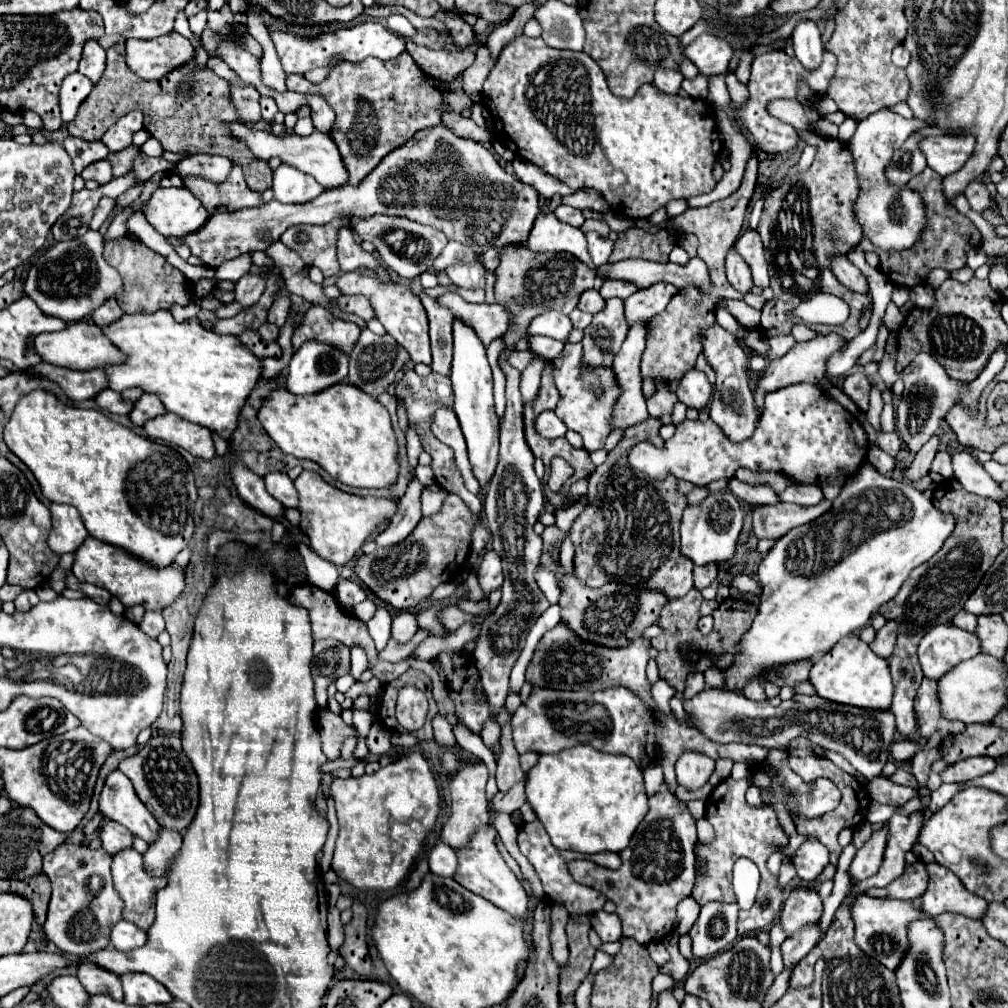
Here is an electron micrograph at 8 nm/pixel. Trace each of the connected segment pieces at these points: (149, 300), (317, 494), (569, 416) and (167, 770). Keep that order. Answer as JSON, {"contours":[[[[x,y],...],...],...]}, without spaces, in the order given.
{"contours":[[[[116,238],[104,242],[104,260],[116,268],[124,280],[124,296],[118,298],[120,308],[126,314],[150,314],[160,310],[168,310],[172,304],[188,304],[192,300],[192,282],[184,278],[184,274],[172,268],[164,256],[150,250],[142,242],[128,242],[128,238]]],[[[304,470],[296,482],[298,490],[298,510],[300,510],[300,524],[298,528],[308,538],[310,548],[324,560],[344,566],[348,564],[358,552],[360,546],[368,540],[368,536],[376,530],[378,524],[390,520],[396,512],[398,502],[394,498],[362,498],[352,496],[346,492],[336,490],[334,486],[326,484],[316,472]]],[[[566,344],[562,354],[558,354],[552,360],[554,366],[554,384],[560,392],[558,406],[554,412],[558,418],[574,432],[582,434],[584,448],[588,452],[596,452],[604,448],[606,436],[610,434],[610,418],[614,410],[616,398],[620,398],[620,386],[616,384],[616,378],[612,376],[612,368],[600,366],[600,382],[582,382],[582,344]]],[[[156,734],[148,740],[144,748],[140,748],[134,756],[126,758],[118,766],[120,772],[124,772],[142,804],[152,812],[156,822],[162,828],[176,830],[184,834],[184,830],[190,826],[200,800],[200,788],[196,772],[192,770],[192,764],[188,762],[186,754],[182,752],[180,734]]]]}

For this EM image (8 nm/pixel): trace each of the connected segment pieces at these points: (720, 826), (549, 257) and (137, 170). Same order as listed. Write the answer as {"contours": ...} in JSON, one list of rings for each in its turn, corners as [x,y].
{"contours":[[[[726,778],[722,780],[714,792],[710,794],[708,798],[708,820],[710,824],[714,826],[714,838],[708,842],[708,844],[702,844],[702,842],[696,842],[696,856],[698,856],[698,872],[702,872],[704,876],[702,878],[696,878],[696,884],[694,884],[694,892],[692,892],[692,898],[704,906],[706,902],[734,902],[734,890],[732,890],[732,866],[738,858],[750,858],[760,874],[762,874],[762,880],[760,884],[766,884],[766,886],[772,886],[772,904],[768,910],[762,910],[760,904],[754,904],[752,910],[748,912],[740,912],[738,914],[738,932],[744,932],[744,934],[754,934],[758,930],[762,930],[764,926],[772,924],[774,918],[778,918],[780,910],[782,910],[782,904],[784,904],[784,892],[780,888],[778,882],[778,876],[772,876],[766,862],[768,862],[768,856],[776,850],[782,850],[788,846],[788,836],[786,832],[780,828],[778,820],[776,820],[776,814],[772,808],[764,808],[764,810],[756,810],[752,806],[748,806],[748,802],[744,800],[744,794],[750,786],[750,780],[748,778],[742,778],[742,780],[734,780],[734,778]]],[[[506,246],[502,250],[502,262],[496,268],[496,302],[506,306],[514,318],[514,330],[524,330],[532,318],[540,316],[546,310],[556,310],[570,314],[578,306],[578,298],[584,290],[594,286],[598,274],[590,270],[586,276],[588,266],[578,262],[570,254],[536,254],[530,252],[526,246]]],[[[140,150],[140,152],[136,154],[132,172],[134,172],[136,184],[144,184],[144,182],[148,182],[156,172],[172,172],[174,168],[176,168],[174,162],[168,162],[168,160],[164,160],[164,158],[150,158],[150,156],[146,156],[146,154]]]]}

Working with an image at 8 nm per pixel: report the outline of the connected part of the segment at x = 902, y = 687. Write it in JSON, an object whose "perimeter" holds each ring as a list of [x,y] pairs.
{"perimeter":[[[956,478],[944,480],[938,484],[936,492],[932,494],[932,502],[942,512],[950,512],[956,516],[956,530],[952,536],[944,542],[940,552],[930,558],[928,564],[918,566],[910,576],[908,582],[900,588],[900,594],[892,598],[892,602],[886,602],[876,610],[886,620],[898,622],[898,638],[892,656],[888,658],[892,680],[894,680],[894,702],[892,712],[896,716],[896,728],[900,736],[908,736],[916,732],[916,716],[914,716],[914,696],[920,688],[920,682],[924,678],[922,668],[918,664],[916,648],[920,638],[938,624],[950,624],[954,614],[958,614],[964,608],[964,602],[970,598],[970,594],[980,584],[986,570],[992,566],[994,558],[1002,552],[1002,518],[1000,518],[1000,506],[994,500],[982,498],[978,494],[966,492]]]}

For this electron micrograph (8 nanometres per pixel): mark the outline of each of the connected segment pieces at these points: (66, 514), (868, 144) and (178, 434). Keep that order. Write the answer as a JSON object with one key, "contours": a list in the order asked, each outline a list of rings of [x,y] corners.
{"contours":[[[[50,504],[52,512],[52,532],[48,536],[48,546],[56,554],[66,554],[66,552],[76,552],[82,542],[90,536],[80,512],[74,506],[64,506],[64,504]]],[[[882,108],[876,114],[860,120],[856,134],[848,142],[848,148],[854,156],[856,178],[858,178],[858,198],[854,202],[856,222],[860,222],[862,226],[862,236],[886,252],[910,250],[918,242],[928,222],[926,204],[920,198],[920,194],[912,192],[908,186],[888,184],[884,176],[884,166],[888,166],[888,162],[892,160],[894,150],[900,148],[910,134],[926,126],[930,124],[918,118],[906,120],[898,114],[892,114],[888,108]]],[[[168,412],[164,416],[152,418],[144,424],[144,430],[152,440],[176,444],[176,446],[188,450],[192,456],[198,456],[204,460],[212,460],[216,456],[212,432],[180,418],[178,414]]]]}

